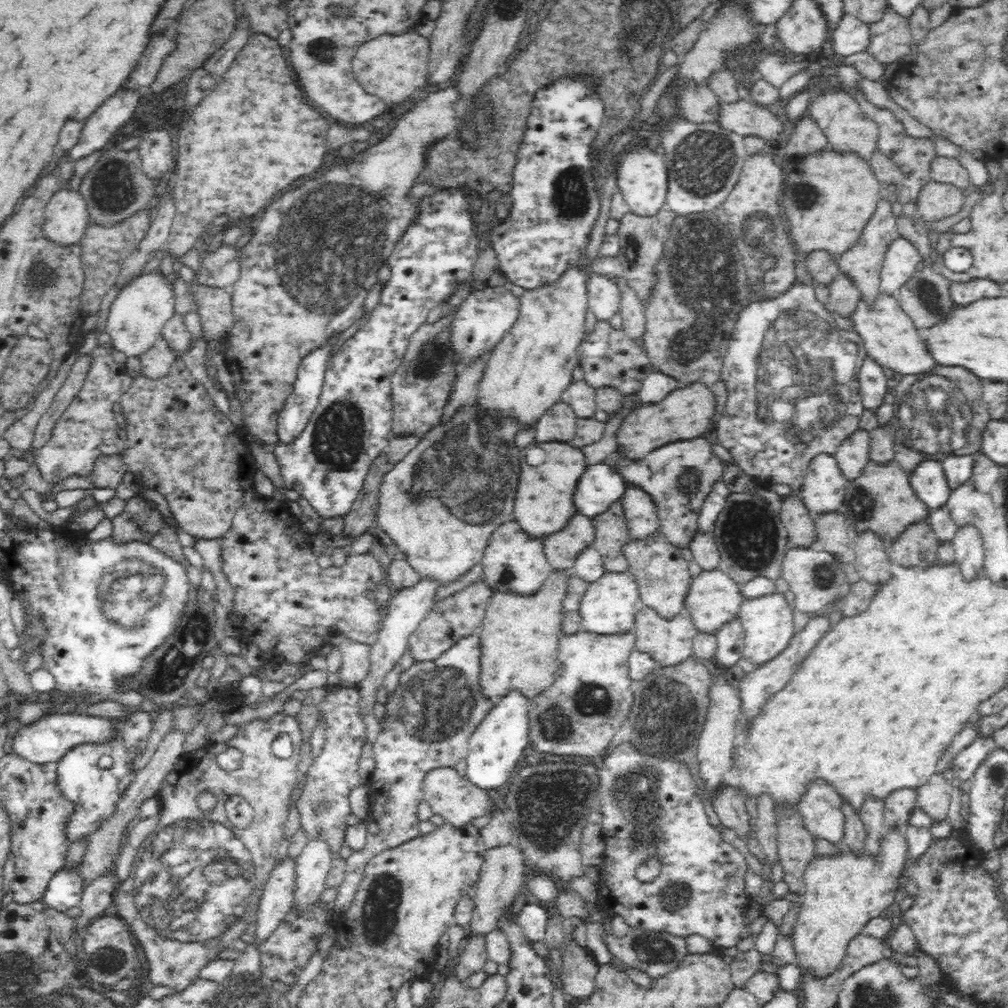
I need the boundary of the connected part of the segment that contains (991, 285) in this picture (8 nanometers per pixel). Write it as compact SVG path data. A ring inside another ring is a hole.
M989 278L972 279L964 283L952 281L950 292L952 302L958 306L968 306L980 298L1004 296L1002 284Z

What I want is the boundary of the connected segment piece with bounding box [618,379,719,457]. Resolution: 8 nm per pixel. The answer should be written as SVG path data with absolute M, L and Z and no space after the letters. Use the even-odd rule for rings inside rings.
M702 379L690 381L682 388L676 387L664 400L656 404L639 404L629 415L624 418L620 426L619 445L626 446L626 453L630 456L646 456L650 450L676 442L676 440L690 440L704 436L708 430L715 426L714 418L718 414L718 395L712 386ZM678 432L678 434L676 434Z

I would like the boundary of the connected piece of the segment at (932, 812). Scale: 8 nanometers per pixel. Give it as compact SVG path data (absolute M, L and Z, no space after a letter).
M942 775L930 777L926 784L918 787L916 808L925 812L934 823L946 821L952 788L950 781Z

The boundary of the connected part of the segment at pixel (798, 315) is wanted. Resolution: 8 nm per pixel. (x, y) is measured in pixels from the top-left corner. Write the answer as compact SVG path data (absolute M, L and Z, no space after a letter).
M796 283L787 289L782 296L768 298L766 304L750 304L746 310L739 312L738 320L730 336L730 342L722 358L721 378L726 380L729 398L726 410L719 416L720 420L716 424L716 428L718 428L717 438L720 440L721 445L732 454L735 464L743 471L746 471L746 473L757 476L766 485L786 482L790 483L795 490L799 489L804 482L805 472L815 456L822 454L831 455L844 439L848 439L849 436L852 436L859 429L870 432L872 429L879 427L876 426L876 422L874 424L870 422L868 414L872 414L872 410L864 409L859 397L858 374L866 358L868 356L861 336L858 332L850 332L840 328L835 316L830 314L823 307L823 303L816 299L813 284Z

